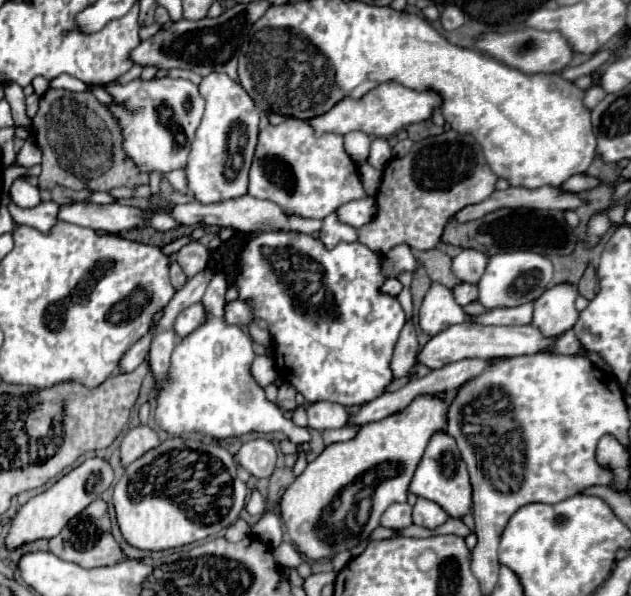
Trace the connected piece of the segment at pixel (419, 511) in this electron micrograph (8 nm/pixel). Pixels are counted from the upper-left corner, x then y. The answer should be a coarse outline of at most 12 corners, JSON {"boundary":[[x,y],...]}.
{"boundary":[[417,498],[413,522],[423,528],[437,528],[447,514],[431,500]]}

